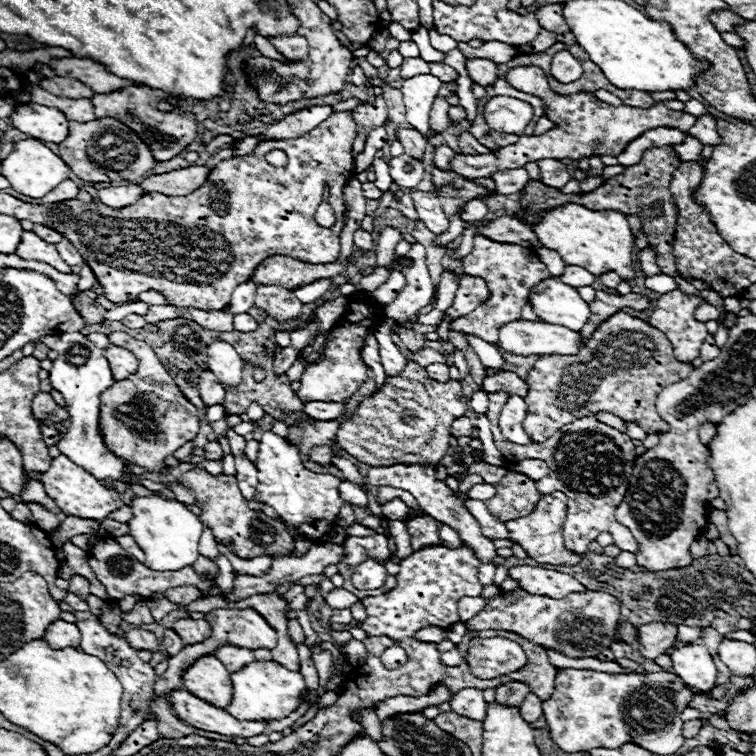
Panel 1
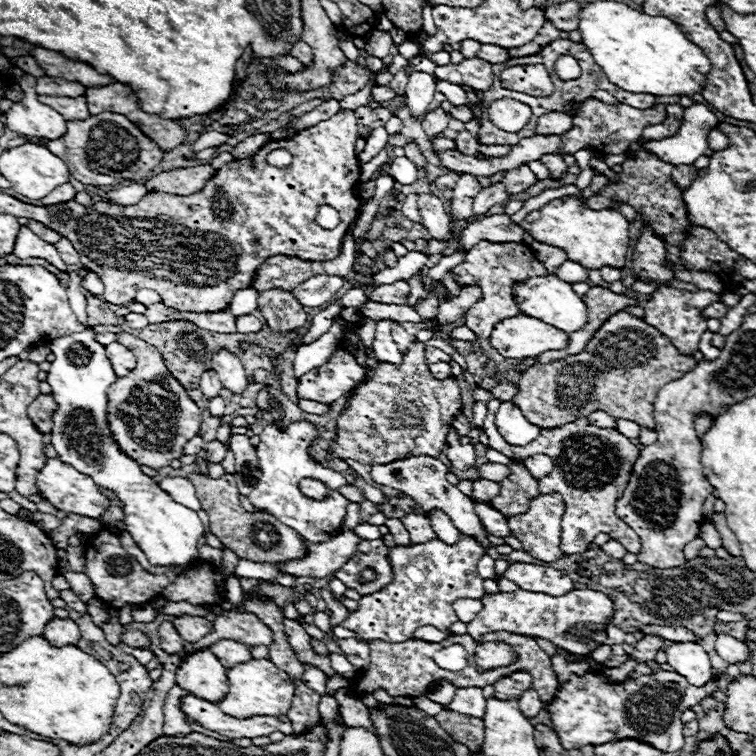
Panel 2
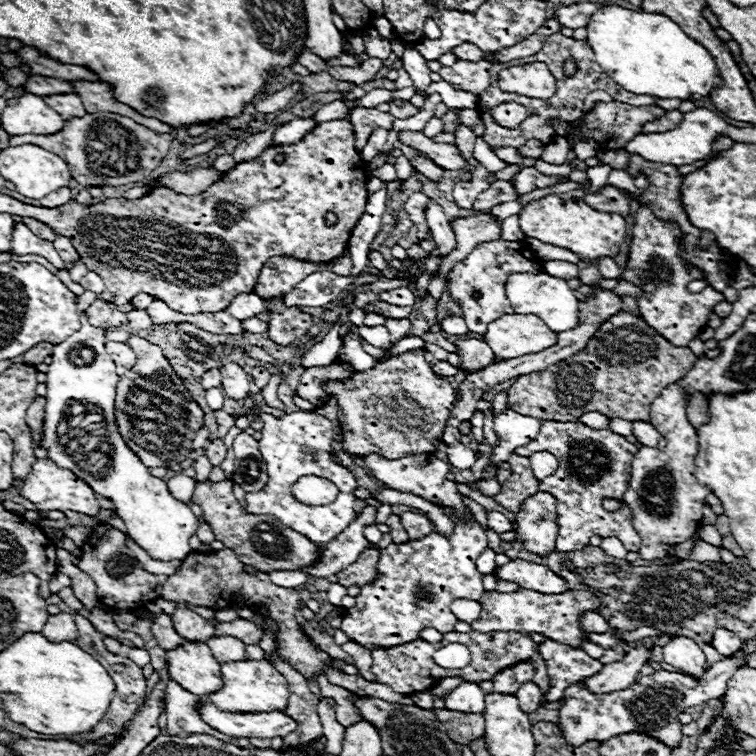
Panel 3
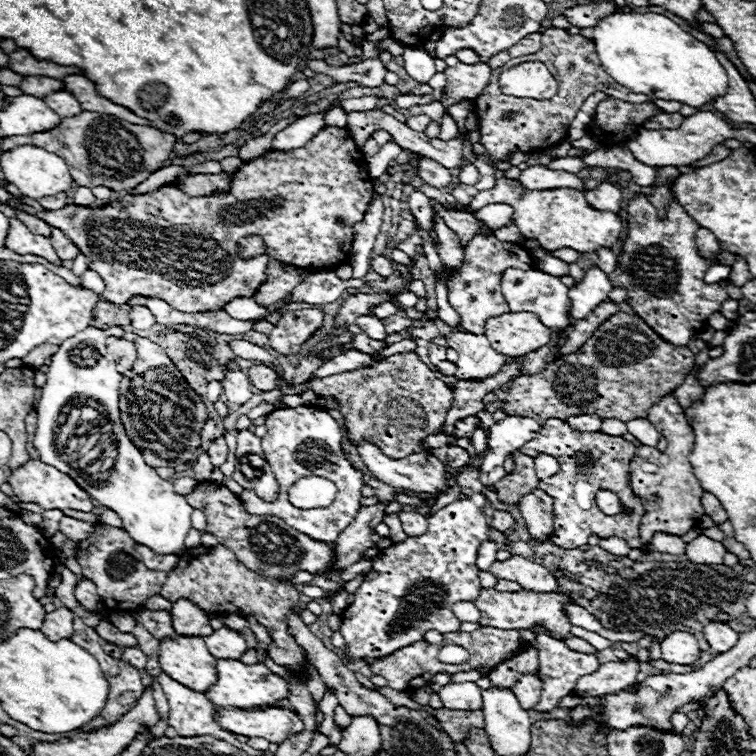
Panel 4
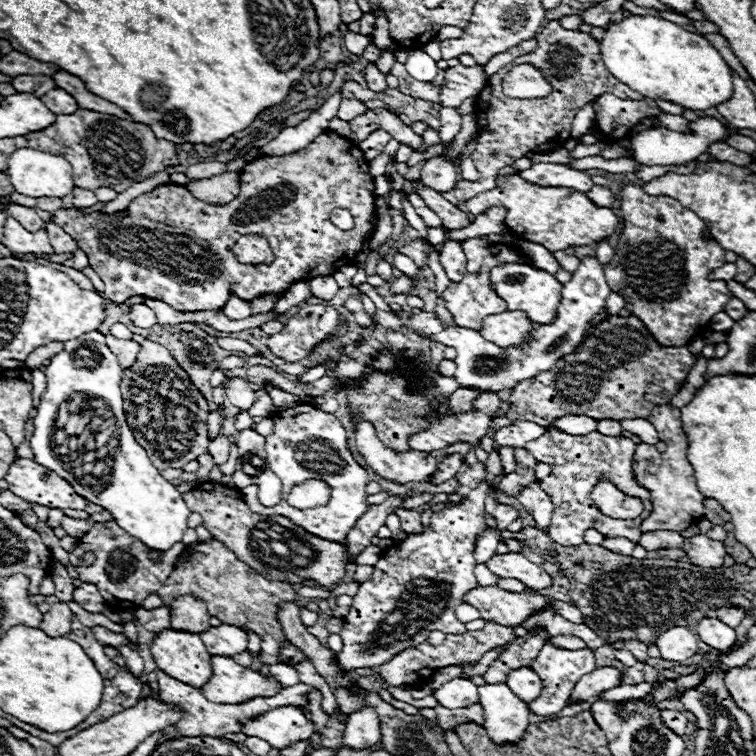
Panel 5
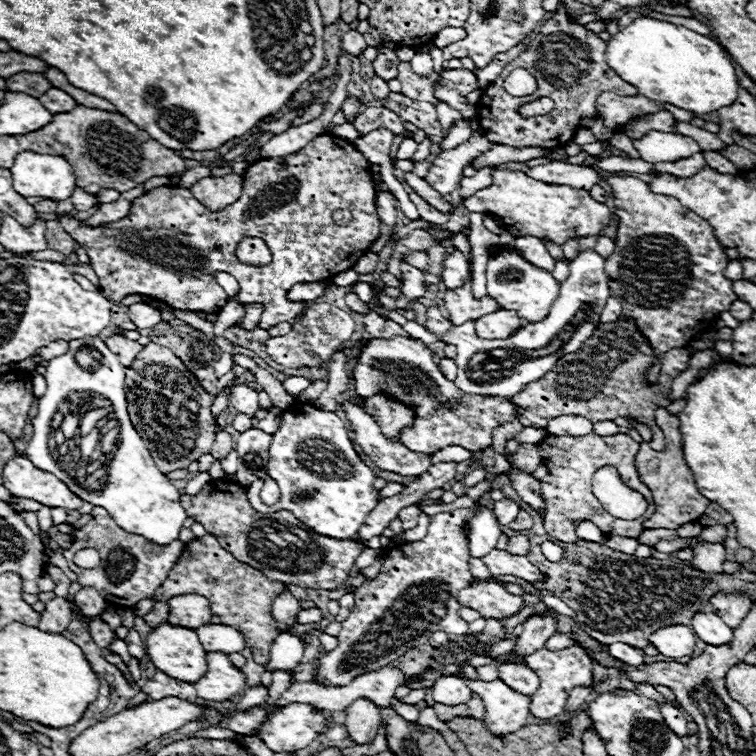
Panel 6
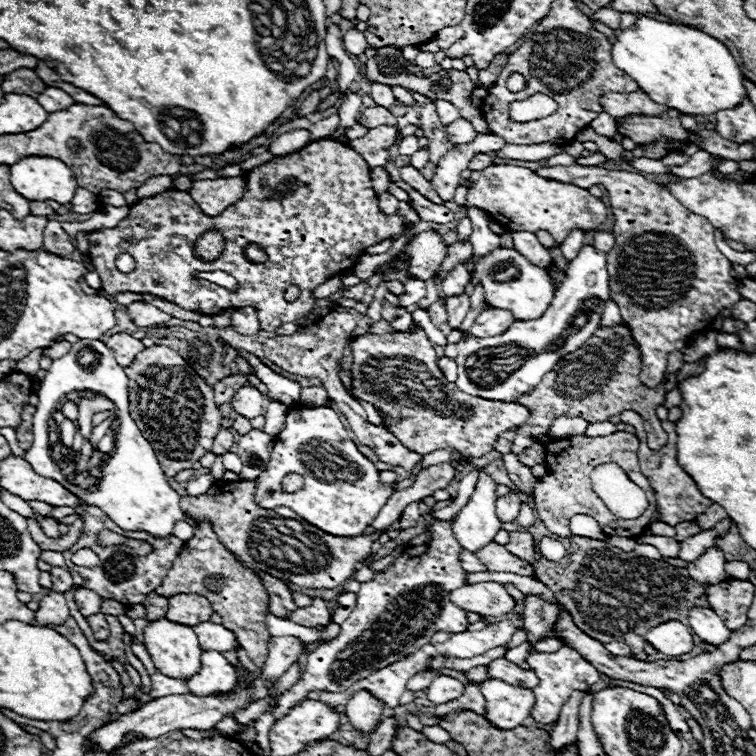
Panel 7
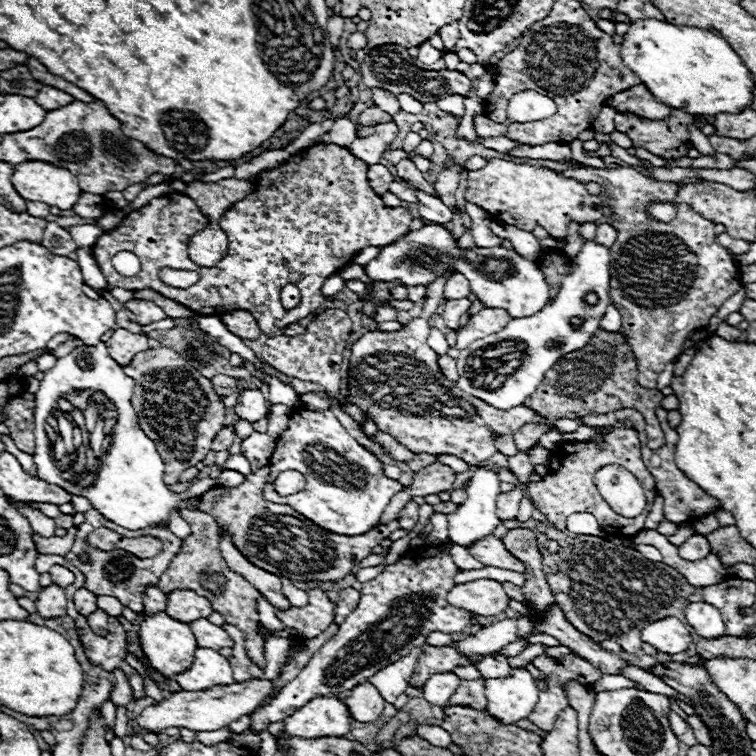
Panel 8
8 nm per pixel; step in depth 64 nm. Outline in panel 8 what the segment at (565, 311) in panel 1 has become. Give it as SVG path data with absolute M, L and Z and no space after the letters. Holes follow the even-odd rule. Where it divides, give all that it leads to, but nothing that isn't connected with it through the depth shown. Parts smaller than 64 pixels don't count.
M426 224L408 232L404 238L386 244L380 254L364 266L364 270L372 282L398 282L402 286L430 286L446 272L460 272L468 278L472 294L486 308L502 308L512 318L532 316L550 302L550 286L534 262L502 246L474 246L470 250L462 250L450 230L440 224Z

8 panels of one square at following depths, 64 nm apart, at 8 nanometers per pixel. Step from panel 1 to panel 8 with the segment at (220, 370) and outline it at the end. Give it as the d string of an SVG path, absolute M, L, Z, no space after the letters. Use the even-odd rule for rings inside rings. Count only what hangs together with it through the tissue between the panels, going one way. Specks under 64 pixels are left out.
M244 390L238 398L238 404L234 406L238 418L256 422L260 418L268 416L268 402L260 390Z

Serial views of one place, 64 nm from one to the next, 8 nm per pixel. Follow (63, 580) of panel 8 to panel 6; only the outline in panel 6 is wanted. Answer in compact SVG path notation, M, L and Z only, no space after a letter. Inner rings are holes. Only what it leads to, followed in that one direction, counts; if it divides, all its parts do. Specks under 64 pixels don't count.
M56 566L46 568L46 572L48 572L48 574L52 576L52 580L54 580L54 594L56 594L56 596L62 596L62 598L68 598L68 588L70 588L68 576L66 576L60 568L56 568Z

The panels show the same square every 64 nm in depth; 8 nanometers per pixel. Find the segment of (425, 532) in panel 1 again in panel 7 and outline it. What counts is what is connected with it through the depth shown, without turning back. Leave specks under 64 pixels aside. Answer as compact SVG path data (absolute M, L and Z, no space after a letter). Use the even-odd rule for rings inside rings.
M412 504L412 506L406 506L402 516L400 516L400 528L414 528L418 524L418 518L420 518L420 510L418 510L418 504Z

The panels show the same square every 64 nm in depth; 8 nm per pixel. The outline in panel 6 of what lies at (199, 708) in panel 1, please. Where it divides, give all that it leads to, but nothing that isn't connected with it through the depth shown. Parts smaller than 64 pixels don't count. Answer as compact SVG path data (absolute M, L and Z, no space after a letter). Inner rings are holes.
M288 704L262 726L260 738L272 752L296 752L310 746L326 728L330 722L322 710L310 704Z

